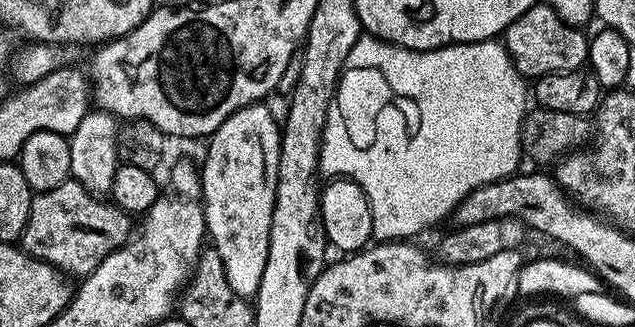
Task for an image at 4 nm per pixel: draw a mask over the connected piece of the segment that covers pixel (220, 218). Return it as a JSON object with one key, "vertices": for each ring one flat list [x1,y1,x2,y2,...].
{"vertices":[[252,102,250,105,243,105,229,119,225,119,225,123,208,140,205,159,199,169,203,214,210,244,225,266,229,287,248,299,254,298,265,271,269,253,269,231,272,230,273,207,276,203,277,167,280,166,281,127,265,106,266,104,260,102]]}

